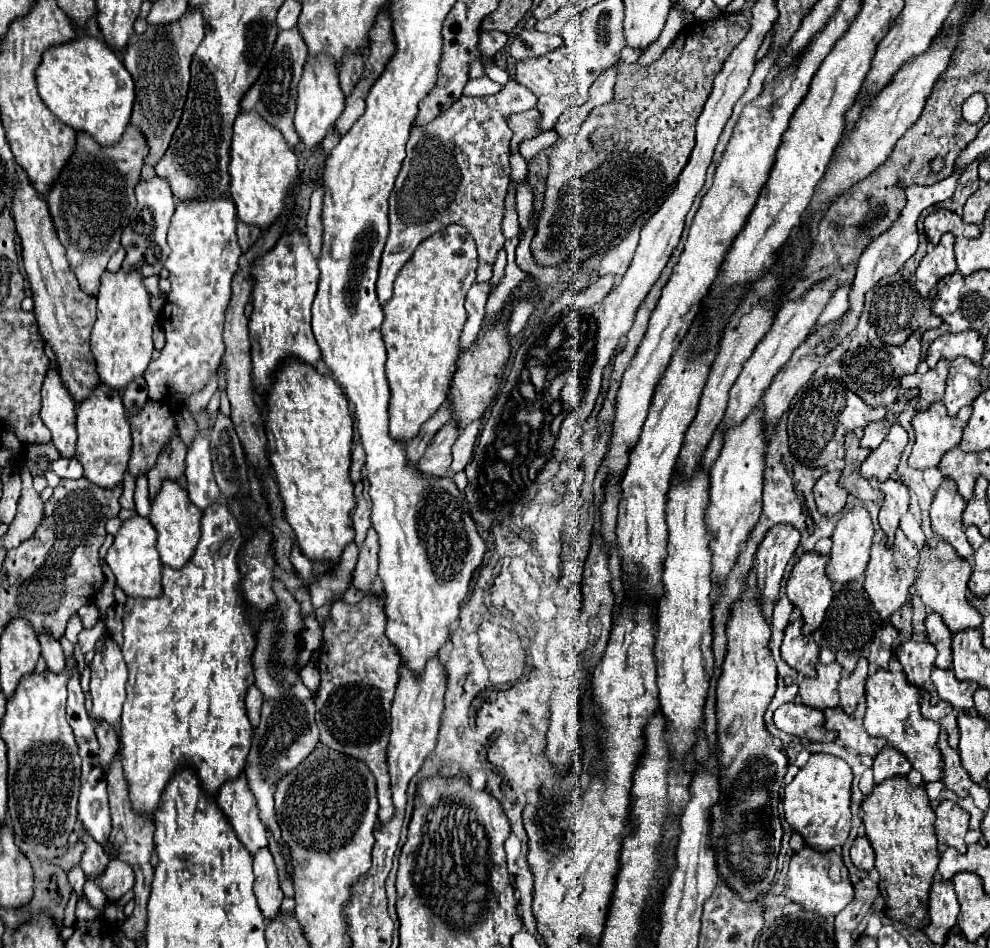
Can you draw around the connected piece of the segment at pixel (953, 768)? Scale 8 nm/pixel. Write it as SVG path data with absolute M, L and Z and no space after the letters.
M941 730L939 734L939 742L937 742L939 750L941 750L941 756L943 756L943 762L945 762L945 768L943 768L943 784L953 790L959 798L965 798L969 794L969 788L973 784L971 776L967 774L967 770L961 766L961 760L959 760L959 752L953 750L949 744L947 744L947 732Z

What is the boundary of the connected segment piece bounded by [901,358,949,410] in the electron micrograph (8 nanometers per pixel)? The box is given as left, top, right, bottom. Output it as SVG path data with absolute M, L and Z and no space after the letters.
M941 358L933 370L927 374L909 374L901 378L901 386L905 390L909 388L919 388L917 396L917 410L927 410L929 404L939 402L945 392L945 380L947 380L947 360Z

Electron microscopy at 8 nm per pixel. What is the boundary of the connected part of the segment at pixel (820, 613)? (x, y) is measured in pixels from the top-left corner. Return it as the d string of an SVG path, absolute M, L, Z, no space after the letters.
M805 552L791 570L787 580L787 598L803 614L803 634L813 634L833 600L831 580L825 574L829 556Z

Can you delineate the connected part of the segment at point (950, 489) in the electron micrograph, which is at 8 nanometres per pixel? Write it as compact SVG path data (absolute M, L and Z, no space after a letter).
M943 480L941 488L935 494L935 500L931 504L931 528L937 536L947 540L957 556L969 560L973 556L973 550L967 542L965 528L961 522L961 514L965 510L967 502L959 496L953 480Z

